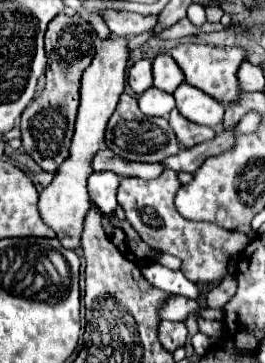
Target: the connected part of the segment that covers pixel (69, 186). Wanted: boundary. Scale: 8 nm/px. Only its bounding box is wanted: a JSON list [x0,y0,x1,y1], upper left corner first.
[39,37,129,249]

